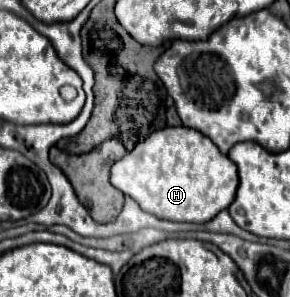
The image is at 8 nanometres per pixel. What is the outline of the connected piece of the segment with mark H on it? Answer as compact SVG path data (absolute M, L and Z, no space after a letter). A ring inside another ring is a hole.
M181 125L153 131L125 153L123 159L115 161L111 167L111 183L155 217L205 223L231 205L239 177L233 161L223 155L207 135Z

